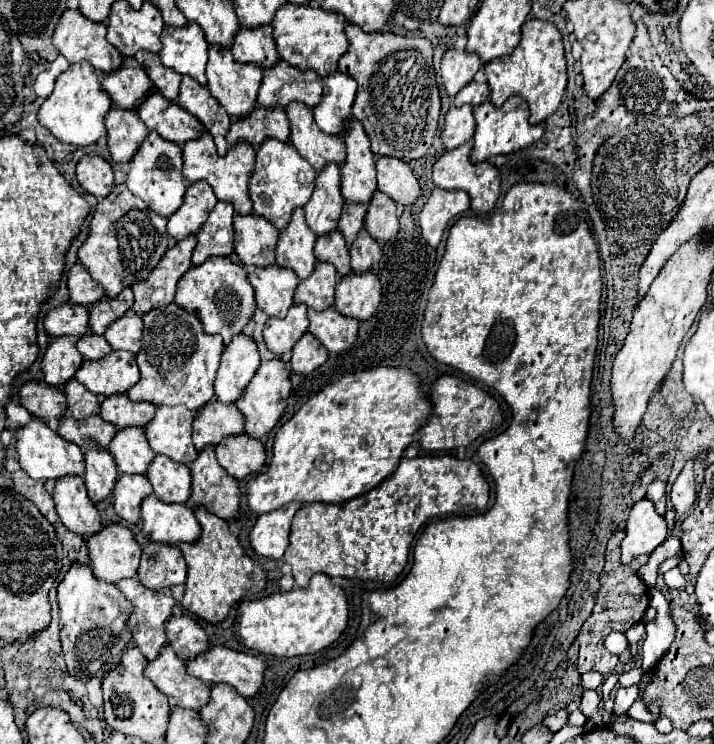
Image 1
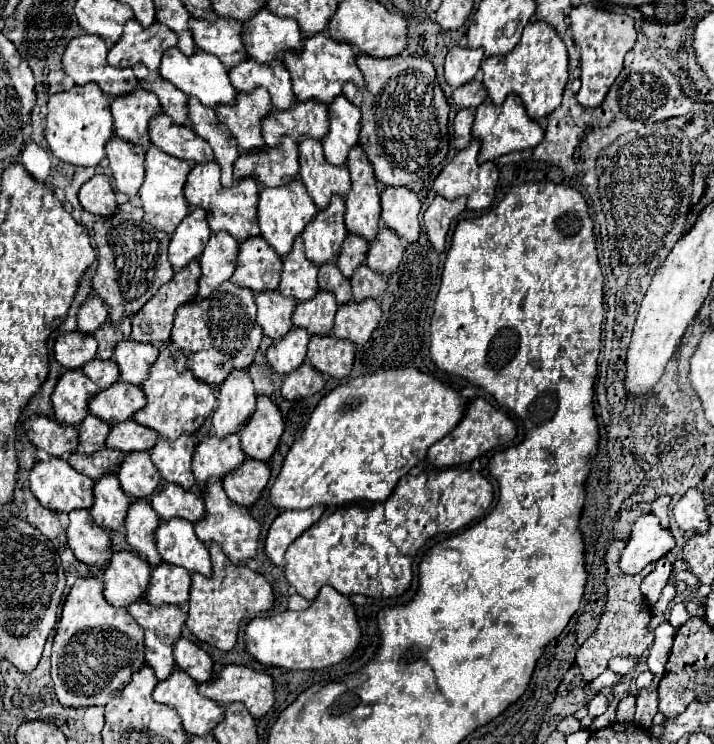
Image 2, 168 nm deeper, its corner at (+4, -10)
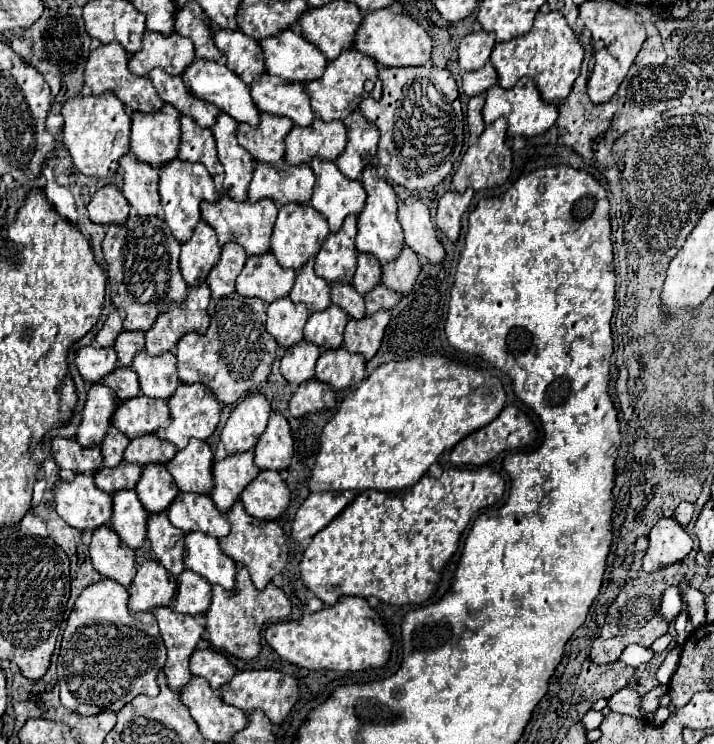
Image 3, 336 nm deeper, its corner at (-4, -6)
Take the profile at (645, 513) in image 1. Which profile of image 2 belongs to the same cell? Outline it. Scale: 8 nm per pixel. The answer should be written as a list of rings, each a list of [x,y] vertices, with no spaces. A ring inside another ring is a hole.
[[[654,514],[640,516],[622,552],[620,566],[626,574],[638,574],[650,562],[658,562],[676,546],[670,530],[664,530]]]

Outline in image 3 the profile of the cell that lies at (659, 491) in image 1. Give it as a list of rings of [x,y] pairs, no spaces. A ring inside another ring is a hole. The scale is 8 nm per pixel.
[[[682,502],[678,504],[676,512],[674,512],[674,520],[680,524],[680,526],[686,526],[692,518],[692,512],[694,512],[694,506],[690,502]]]

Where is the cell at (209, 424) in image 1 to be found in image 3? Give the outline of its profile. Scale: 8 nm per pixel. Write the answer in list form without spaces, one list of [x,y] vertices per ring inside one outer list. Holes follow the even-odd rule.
[[[244,450],[240,454],[228,454],[224,460],[216,460],[212,464],[212,476],[214,476],[214,488],[212,488],[212,500],[222,512],[228,512],[228,508],[236,502],[236,498],[242,494],[242,490],[256,478],[260,468],[254,464],[254,452]]]

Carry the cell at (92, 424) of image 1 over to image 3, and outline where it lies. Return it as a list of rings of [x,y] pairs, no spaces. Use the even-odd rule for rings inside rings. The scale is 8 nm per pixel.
[[[120,462],[114,468],[100,468],[100,474],[92,474],[96,486],[100,490],[106,490],[108,494],[114,494],[124,488],[134,488],[140,478],[140,466],[130,462]]]

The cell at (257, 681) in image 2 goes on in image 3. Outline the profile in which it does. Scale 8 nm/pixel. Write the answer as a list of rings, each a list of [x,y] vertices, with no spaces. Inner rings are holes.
[[[244,670],[244,672],[238,672],[228,684],[220,686],[220,698],[230,704],[230,706],[236,706],[240,710],[254,710],[254,708],[260,708],[274,724],[280,724],[288,712],[292,710],[292,706],[296,704],[300,692],[298,692],[298,686],[296,686],[296,680],[280,670]]]

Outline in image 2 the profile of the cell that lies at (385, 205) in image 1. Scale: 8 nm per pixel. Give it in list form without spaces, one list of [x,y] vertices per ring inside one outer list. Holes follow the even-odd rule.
[[[380,228],[376,242],[370,244],[366,266],[372,268],[374,272],[390,276],[398,270],[404,250],[406,250],[406,242],[398,234],[392,234],[392,230],[388,228]]]

